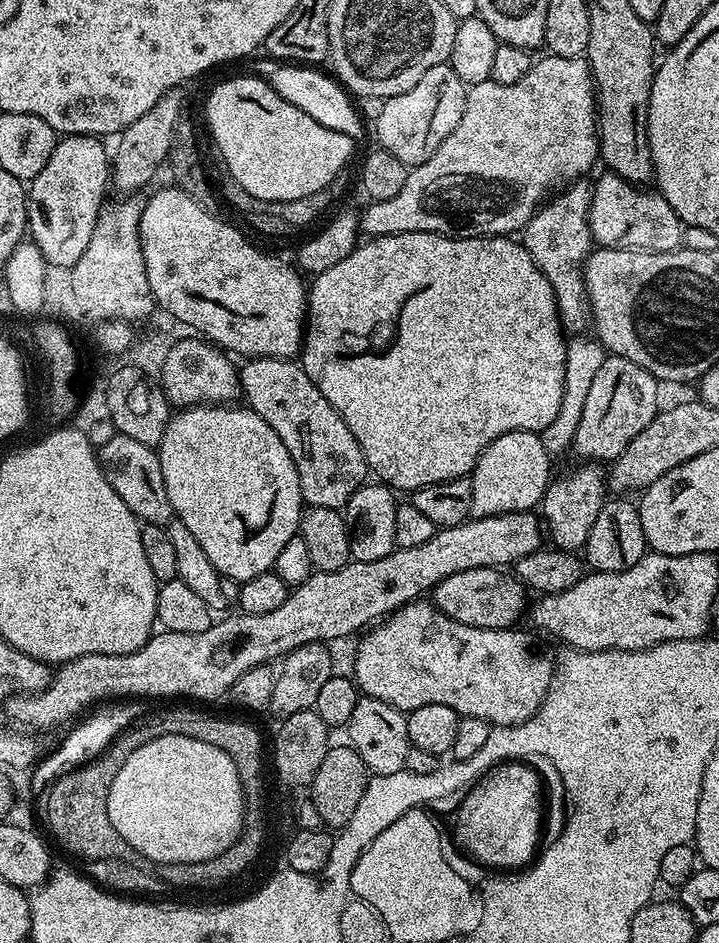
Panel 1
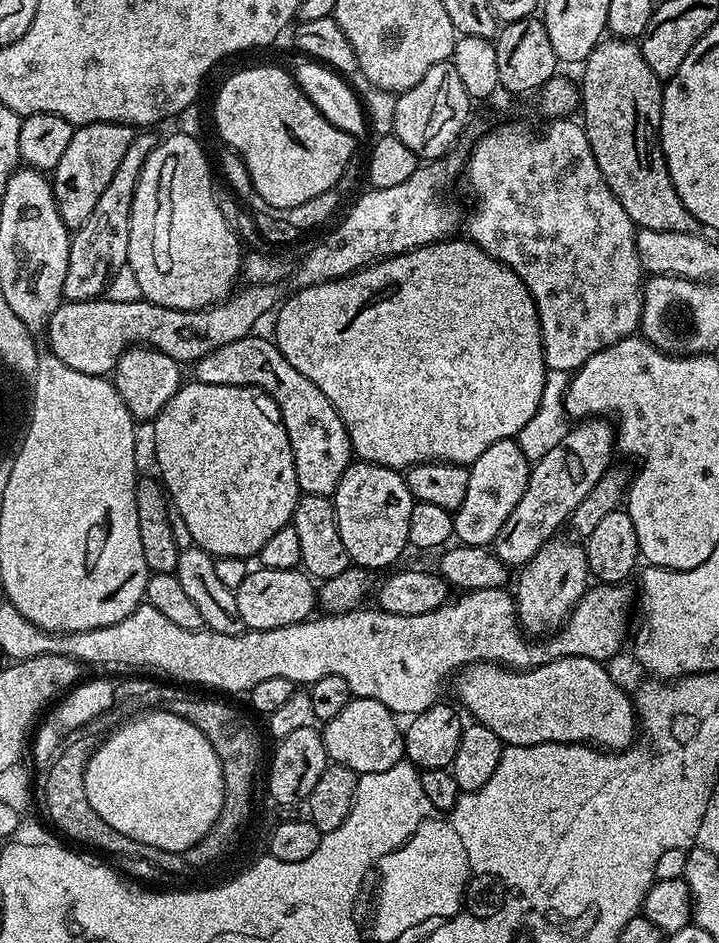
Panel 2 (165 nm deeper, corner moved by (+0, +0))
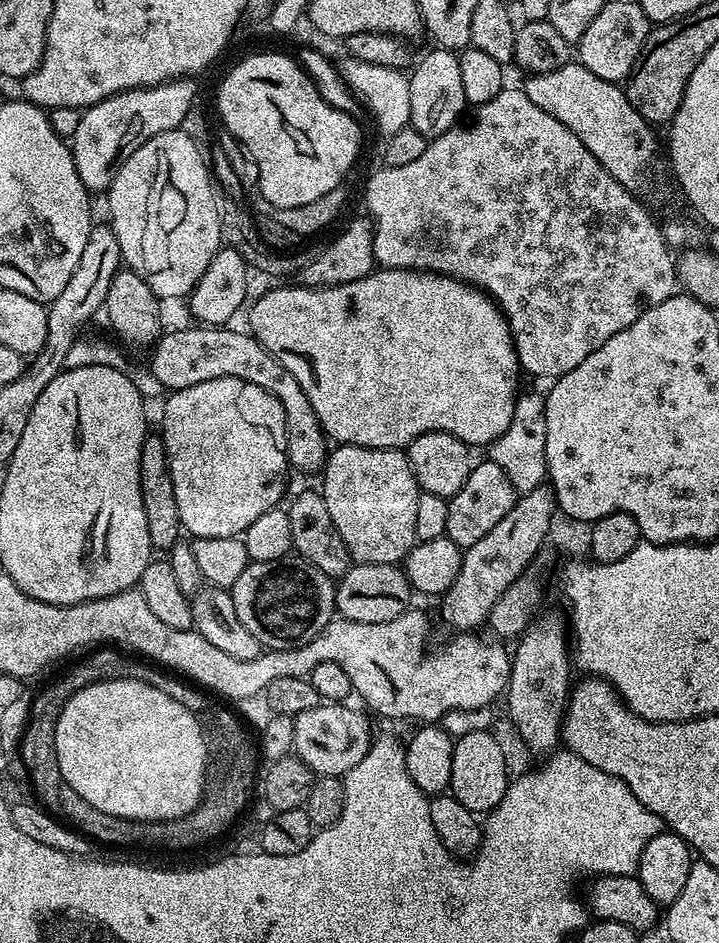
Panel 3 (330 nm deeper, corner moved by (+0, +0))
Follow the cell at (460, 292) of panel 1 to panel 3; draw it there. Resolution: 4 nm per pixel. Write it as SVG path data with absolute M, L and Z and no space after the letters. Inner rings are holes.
M380 268L373 270L368 276L358 278L354 282L345 284L333 284L322 288L310 288L307 286L295 286L296 288L272 288L264 292L247 309L248 324L251 335L256 341L294 378L298 378L298 386L306 390L306 398L310 398L310 406L314 406L314 414L318 414L318 422L322 426L325 437L337 445L353 444L354 446L366 446L367 448L399 448L407 449L408 445L427 432L445 432L454 434L462 442L469 446L483 444L489 446L506 431L514 418L514 408L518 397L516 383L522 377L522 369L516 357L516 347L510 334L508 319L496 305L488 293L463 280L455 280L453 276L439 276L436 272L422 272L411 268Z

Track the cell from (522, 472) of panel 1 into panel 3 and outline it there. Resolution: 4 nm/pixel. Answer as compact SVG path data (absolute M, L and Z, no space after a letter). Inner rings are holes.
M484 458L481 464L479 461L473 467L470 478L466 478L466 486L462 486L462 490L458 490L458 494L454 494L448 500L448 517L446 518L448 539L453 540L462 550L470 547L486 534L490 534L490 530L494 530L494 526L498 526L498 522L502 522L506 514L510 514L517 499L516 488L502 468L489 458Z

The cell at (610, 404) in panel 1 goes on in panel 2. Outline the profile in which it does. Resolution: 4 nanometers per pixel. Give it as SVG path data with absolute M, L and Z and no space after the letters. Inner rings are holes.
M584 418L573 423L567 434L546 456L531 465L526 491L518 506L510 510L510 518L502 522L502 530L492 539L490 548L506 566L523 566L538 554L538 550L557 535L573 510L593 490L607 472L612 460L616 436L604 418Z

